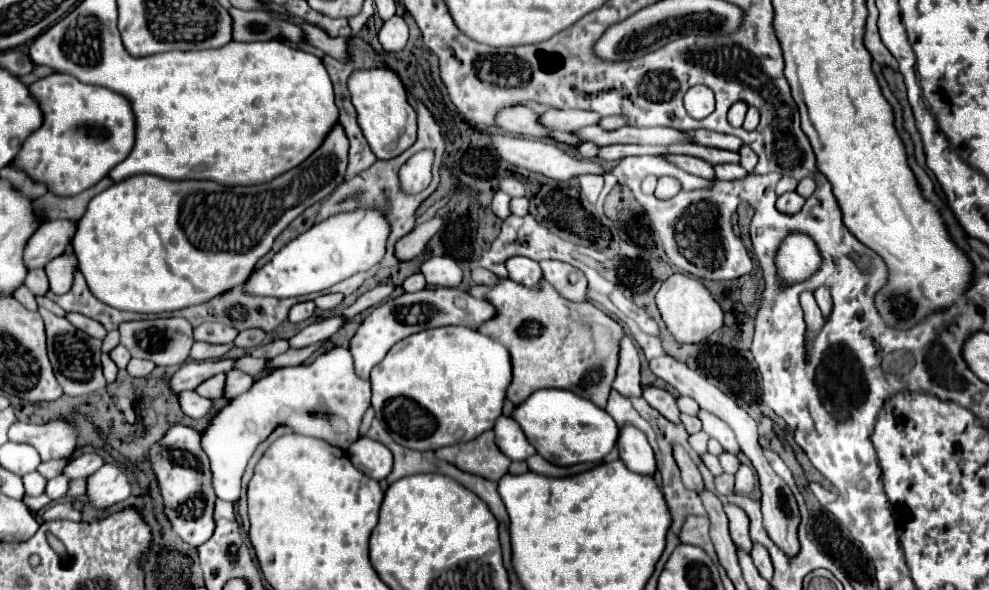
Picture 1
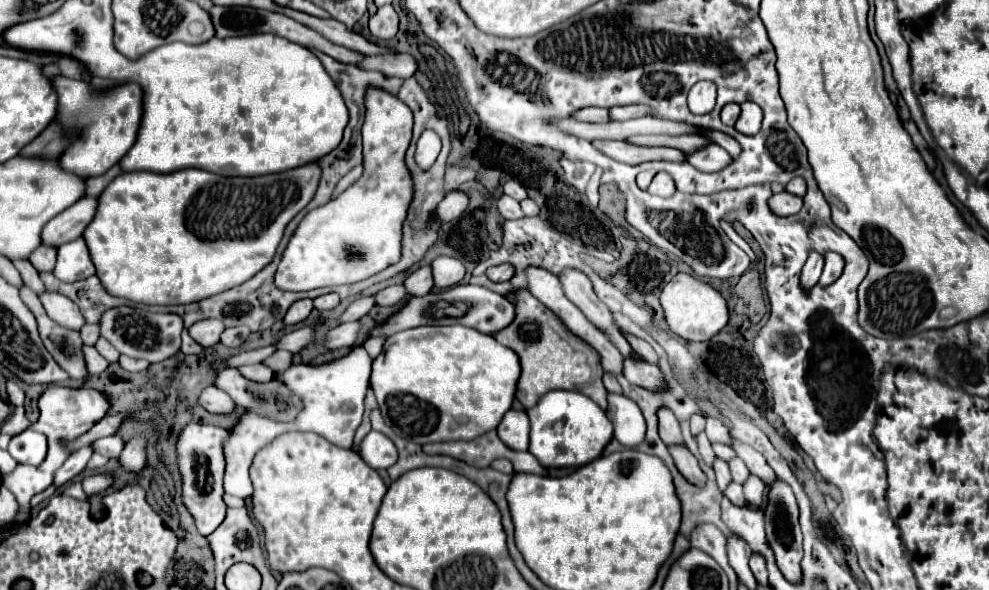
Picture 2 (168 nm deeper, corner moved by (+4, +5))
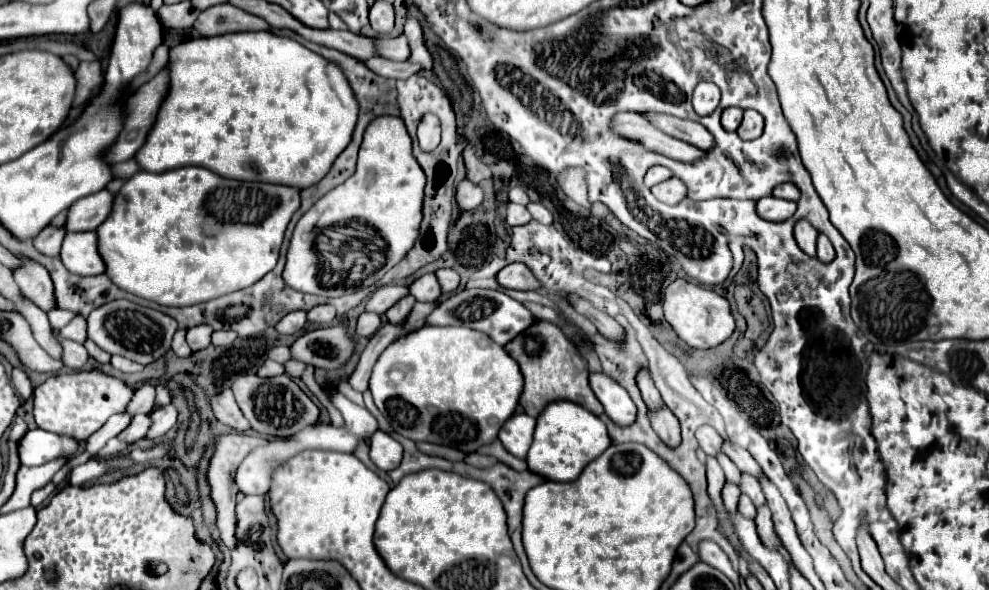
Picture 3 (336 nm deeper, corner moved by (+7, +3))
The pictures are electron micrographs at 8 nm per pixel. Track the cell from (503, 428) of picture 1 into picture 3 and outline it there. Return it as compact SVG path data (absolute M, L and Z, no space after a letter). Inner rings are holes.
M521 413L521 415L513 415L505 421L505 425L499 431L499 441L505 445L505 449L509 453L513 453L515 457L525 459L529 447L531 447L531 439L533 439L533 431L535 431L535 419Z

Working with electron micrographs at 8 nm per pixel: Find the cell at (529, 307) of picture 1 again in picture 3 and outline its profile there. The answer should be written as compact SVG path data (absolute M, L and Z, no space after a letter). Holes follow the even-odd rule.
M535 319L529 329L519 333L503 349L519 363L519 369L523 373L525 387L523 387L523 393L519 397L519 405L525 409L527 415L537 417L549 401L557 401L557 399L575 401L595 415L603 413L603 405L599 403L599 399L591 391L587 367L583 371L579 371L579 367L573 361L571 341L561 333L561 329L555 323Z

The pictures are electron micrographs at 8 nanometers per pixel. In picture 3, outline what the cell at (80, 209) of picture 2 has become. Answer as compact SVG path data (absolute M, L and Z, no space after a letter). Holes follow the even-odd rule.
M107 189L97 191L93 195L83 197L81 201L75 201L67 211L65 231L95 231L109 215L113 203L113 193Z

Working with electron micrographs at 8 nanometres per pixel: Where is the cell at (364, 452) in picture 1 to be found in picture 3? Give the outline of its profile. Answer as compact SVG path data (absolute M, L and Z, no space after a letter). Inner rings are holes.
M375 431L373 437L369 439L369 447L371 447L371 451L369 451L371 461L379 469L391 471L391 469L399 467L401 455L403 455L403 447L393 437L389 437L383 431Z

